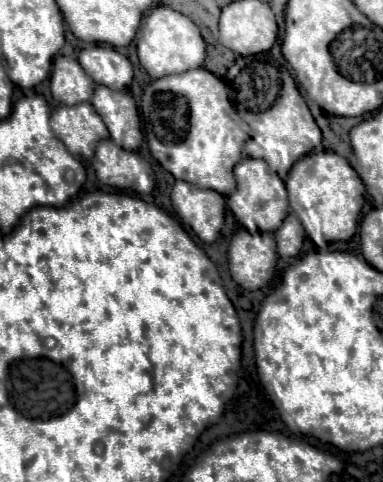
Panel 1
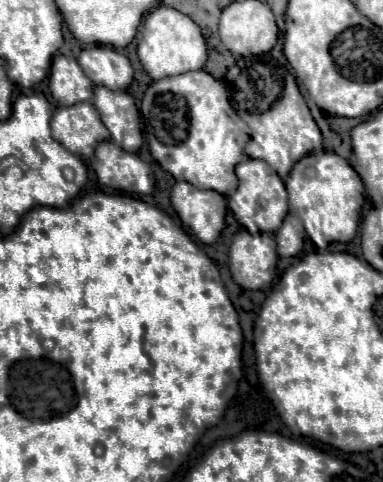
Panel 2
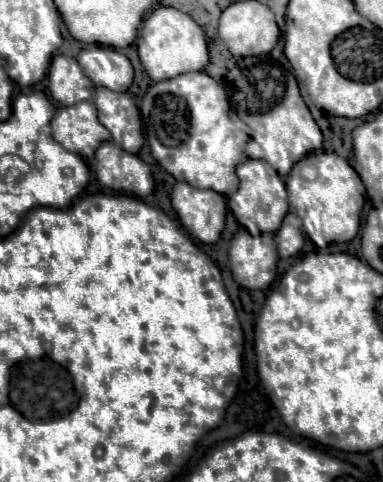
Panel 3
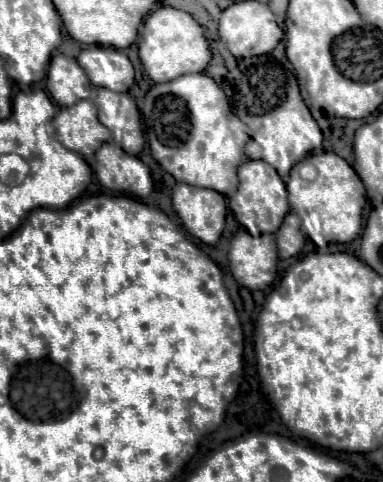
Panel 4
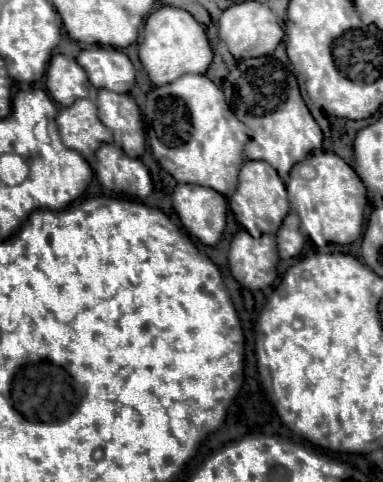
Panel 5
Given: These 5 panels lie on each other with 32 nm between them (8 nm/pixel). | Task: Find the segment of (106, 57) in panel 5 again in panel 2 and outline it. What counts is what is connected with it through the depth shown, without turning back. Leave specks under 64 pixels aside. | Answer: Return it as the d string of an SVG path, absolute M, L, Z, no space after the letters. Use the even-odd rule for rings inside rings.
M112 46L84 48L78 56L78 64L94 84L110 90L126 90L132 84L130 60Z

